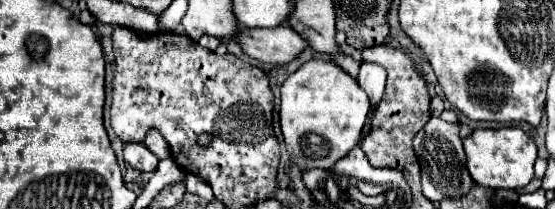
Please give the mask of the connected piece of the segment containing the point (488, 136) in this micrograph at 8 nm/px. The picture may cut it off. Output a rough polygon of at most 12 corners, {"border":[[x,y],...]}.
{"border":[[519,127],[463,141],[477,185],[523,189],[537,147]]}

